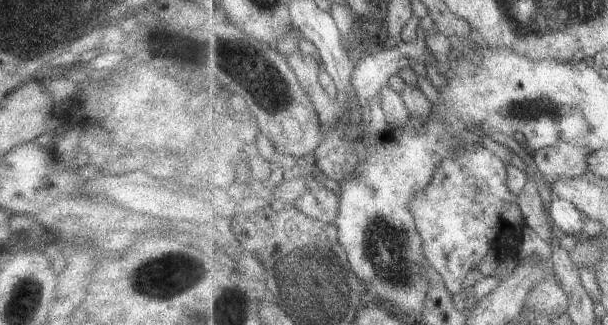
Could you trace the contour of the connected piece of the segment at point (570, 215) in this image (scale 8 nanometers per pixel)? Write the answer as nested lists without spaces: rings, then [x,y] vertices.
[[[552,196],[548,215],[552,217],[555,226],[561,229],[565,235],[577,235],[582,241],[592,239],[592,237],[582,236],[586,215],[571,201]]]

